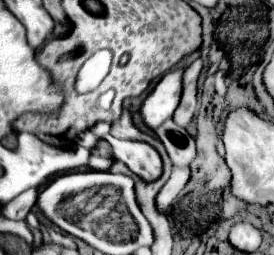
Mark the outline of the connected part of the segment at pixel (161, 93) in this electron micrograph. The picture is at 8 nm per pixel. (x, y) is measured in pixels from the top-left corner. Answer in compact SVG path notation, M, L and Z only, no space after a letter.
M176 65L170 69L146 97L142 105L142 119L150 129L156 129L160 123L170 119L182 97L182 75L184 67Z

